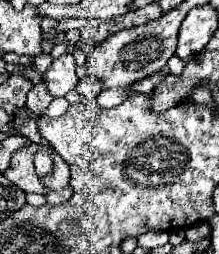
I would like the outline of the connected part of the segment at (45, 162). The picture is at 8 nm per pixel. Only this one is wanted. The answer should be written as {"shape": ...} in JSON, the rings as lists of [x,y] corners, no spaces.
{"shape":[[[40,145],[38,153],[36,153],[36,157],[34,157],[34,165],[36,165],[38,175],[42,175],[42,177],[46,177],[46,175],[50,175],[50,173],[52,173],[54,161],[52,161],[50,151],[48,151],[48,147],[46,147],[46,145]]]}

